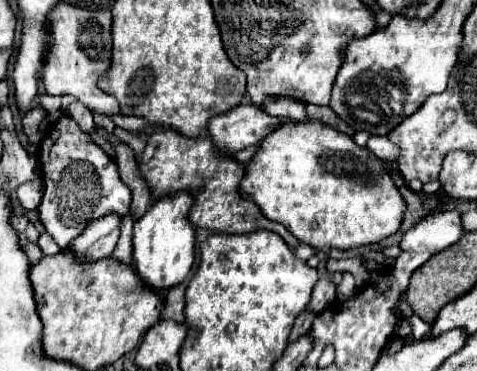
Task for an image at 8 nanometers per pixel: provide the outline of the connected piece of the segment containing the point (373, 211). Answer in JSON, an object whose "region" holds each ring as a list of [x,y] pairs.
{"region":[[[286,122],[272,136],[264,138],[252,162],[246,166],[246,176],[240,190],[248,200],[260,206],[268,220],[282,224],[302,244],[308,244],[316,250],[350,250],[376,244],[400,230],[406,212],[406,202],[386,172],[384,162],[368,148],[356,146],[350,136],[336,132],[332,126],[322,122]]]}

